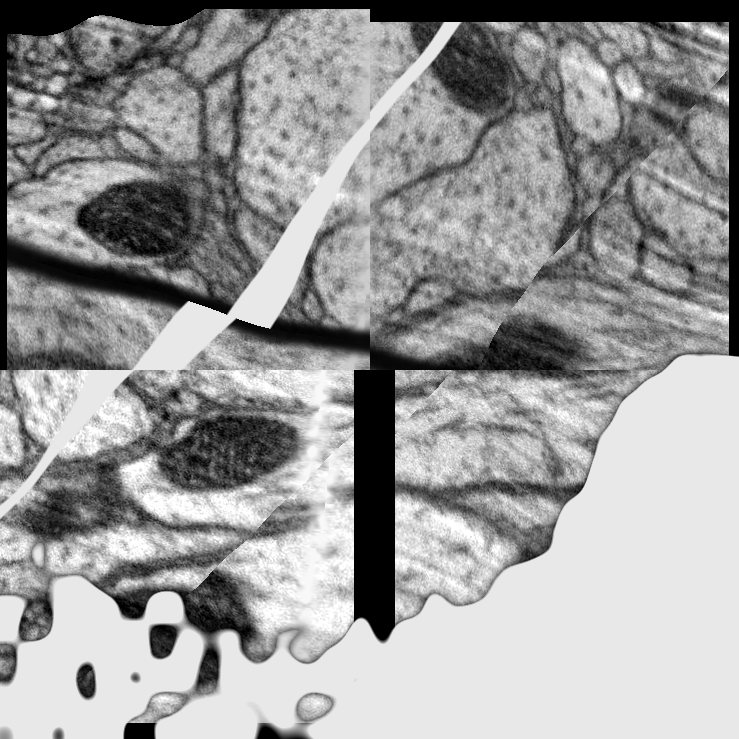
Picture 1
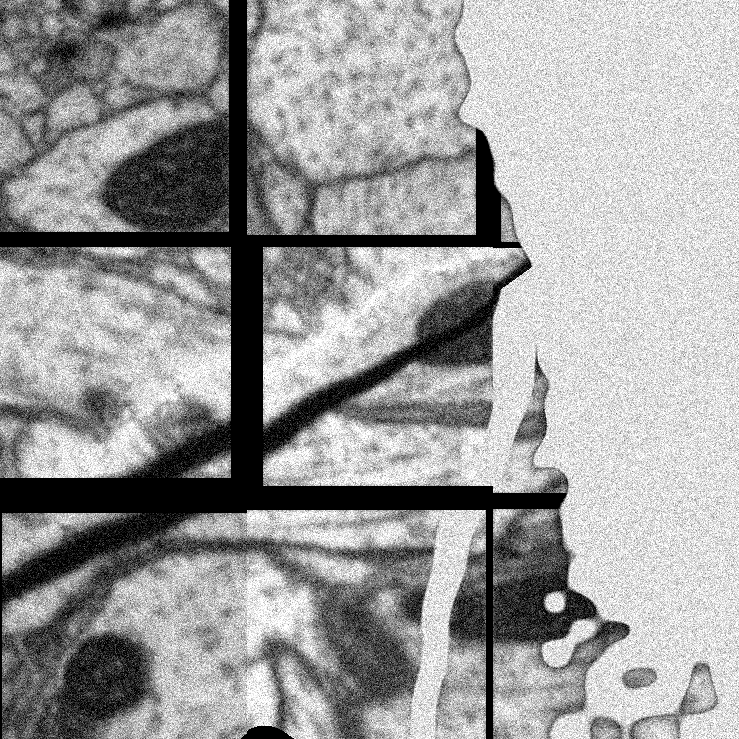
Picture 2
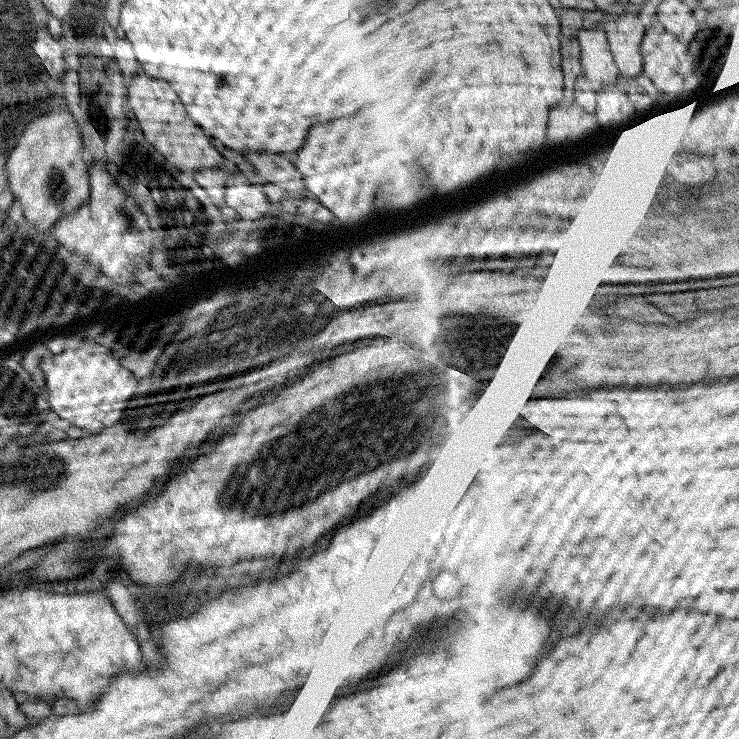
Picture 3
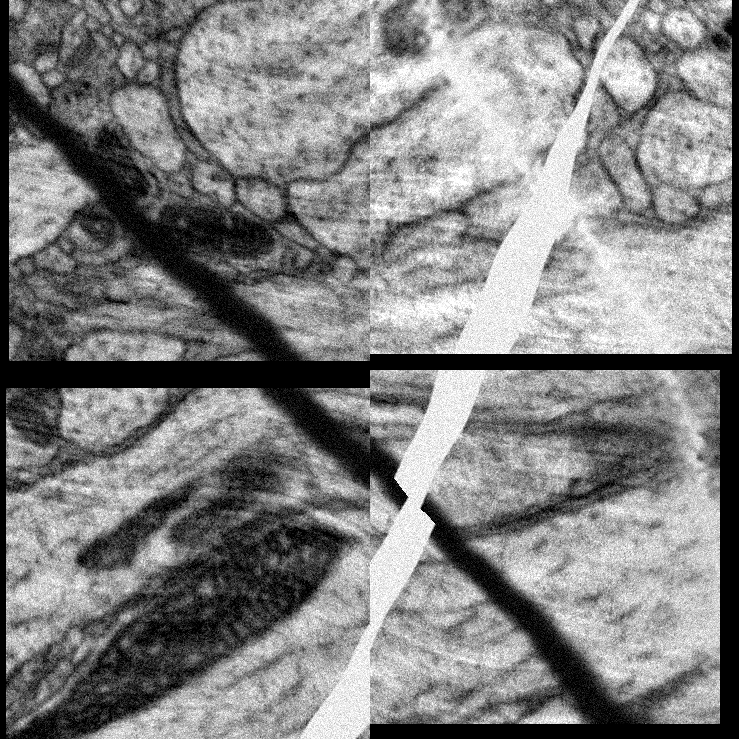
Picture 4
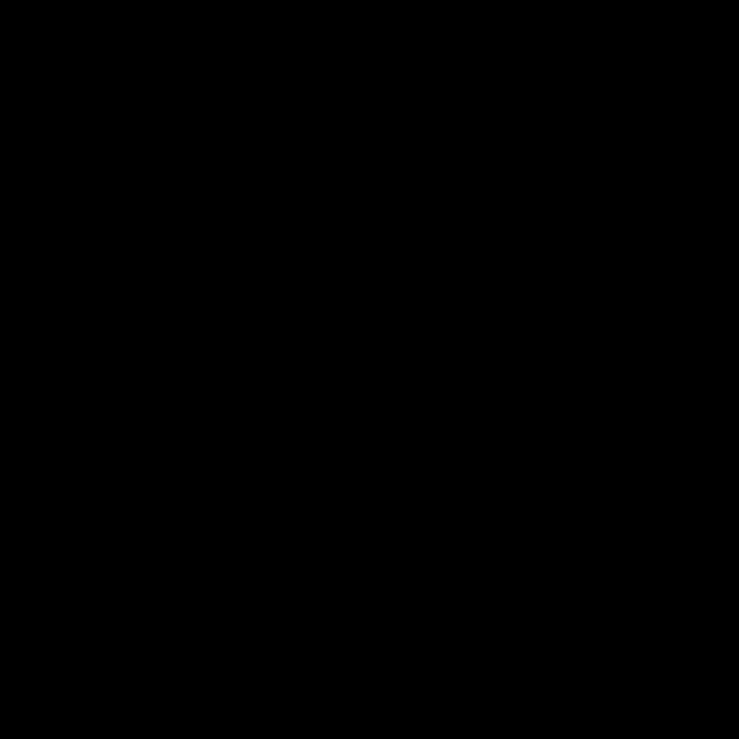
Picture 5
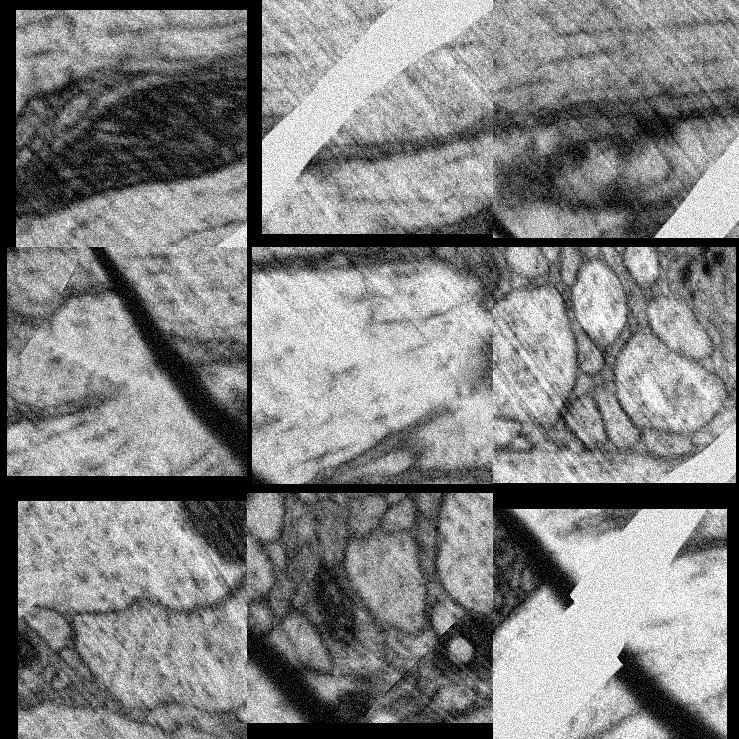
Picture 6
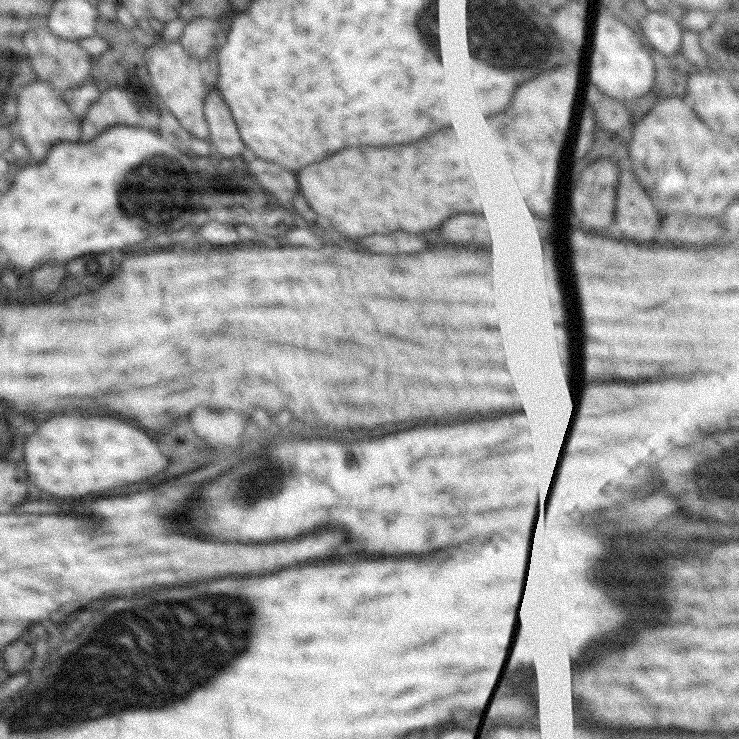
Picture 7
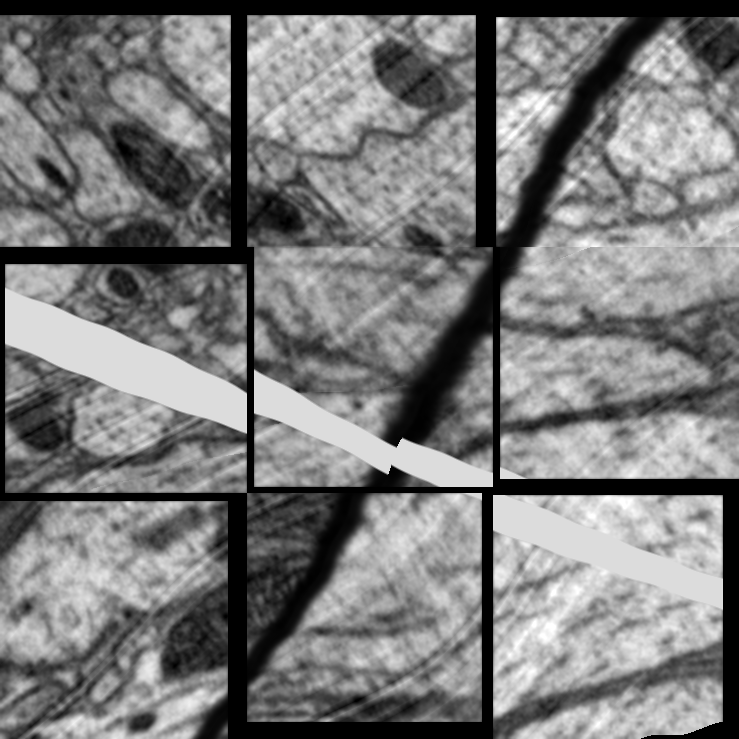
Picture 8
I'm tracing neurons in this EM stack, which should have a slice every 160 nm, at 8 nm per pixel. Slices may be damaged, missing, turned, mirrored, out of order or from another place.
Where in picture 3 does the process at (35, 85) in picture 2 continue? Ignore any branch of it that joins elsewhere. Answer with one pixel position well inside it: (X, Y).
(49, 54)

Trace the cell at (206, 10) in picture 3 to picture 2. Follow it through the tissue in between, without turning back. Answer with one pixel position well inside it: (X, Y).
(375, 58)

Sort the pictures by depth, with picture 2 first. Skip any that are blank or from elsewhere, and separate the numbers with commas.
2, 1, 7, 6, 4, 8, 3

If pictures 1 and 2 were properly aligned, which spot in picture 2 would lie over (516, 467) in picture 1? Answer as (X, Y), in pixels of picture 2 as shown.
(414, 524)

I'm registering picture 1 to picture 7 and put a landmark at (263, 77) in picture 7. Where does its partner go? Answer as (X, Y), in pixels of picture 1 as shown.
(277, 92)

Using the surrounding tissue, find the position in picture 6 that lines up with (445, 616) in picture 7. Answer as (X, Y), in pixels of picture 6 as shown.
(715, 665)

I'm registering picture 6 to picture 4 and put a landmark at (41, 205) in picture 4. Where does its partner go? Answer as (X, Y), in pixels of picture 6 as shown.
(267, 703)

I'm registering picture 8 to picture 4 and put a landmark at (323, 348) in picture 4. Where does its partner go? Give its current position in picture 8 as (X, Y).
(401, 333)

